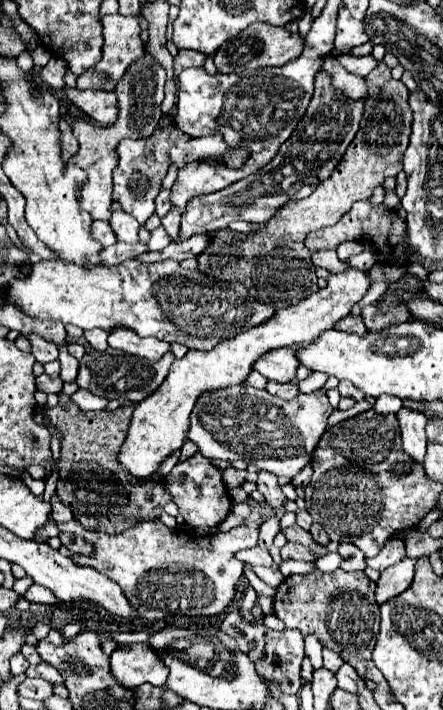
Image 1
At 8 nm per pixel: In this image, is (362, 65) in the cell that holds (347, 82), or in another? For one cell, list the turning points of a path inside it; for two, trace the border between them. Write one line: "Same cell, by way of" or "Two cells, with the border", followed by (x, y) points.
Two cells, with the border (323, 64), (328, 59), (336, 60), (336, 62), (339, 62), (349, 73), (354, 73), (355, 75), (358, 75), (359, 77), (363, 78)

